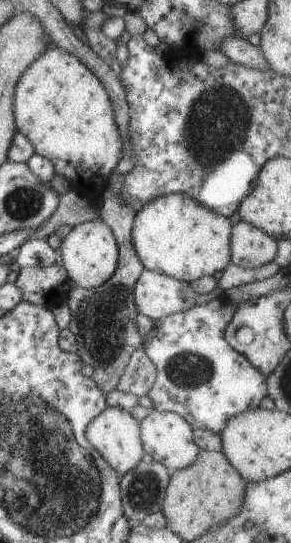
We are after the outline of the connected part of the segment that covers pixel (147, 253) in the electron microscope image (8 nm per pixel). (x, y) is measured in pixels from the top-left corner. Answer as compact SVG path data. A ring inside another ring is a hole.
M171 194L149 202L135 216L132 242L145 269L174 277L189 284L206 275L214 275L231 263L230 235L231 222L227 217L213 214L201 204L183 194Z

